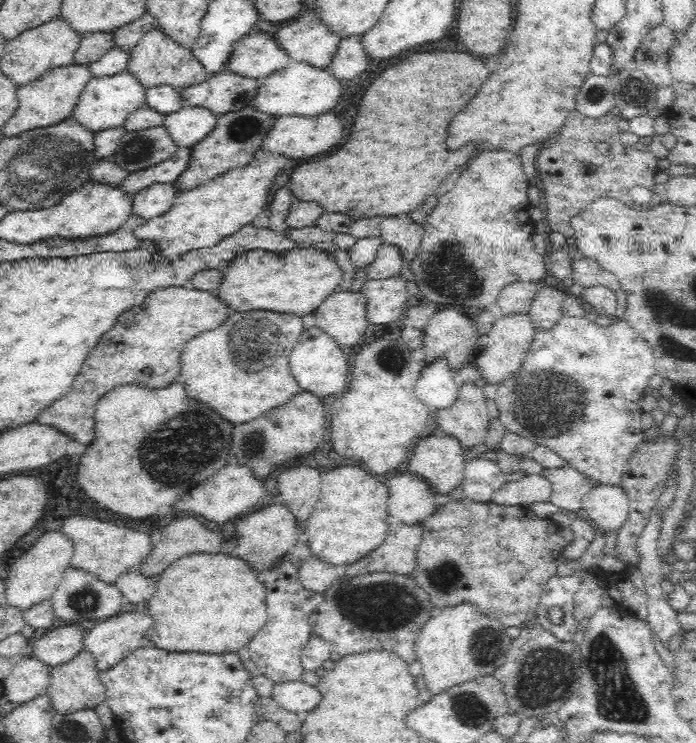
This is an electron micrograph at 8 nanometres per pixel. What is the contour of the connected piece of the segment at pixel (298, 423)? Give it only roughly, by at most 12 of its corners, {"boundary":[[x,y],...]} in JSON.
{"boundary":[[301,391],[234,428],[232,454],[258,477],[326,436],[322,397]]}

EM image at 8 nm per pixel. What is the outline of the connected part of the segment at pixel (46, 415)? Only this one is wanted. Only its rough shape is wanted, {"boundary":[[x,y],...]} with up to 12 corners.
{"boundary":[[152,292],[104,334],[36,420],[90,444],[94,406],[170,386],[180,354],[231,313],[215,292]]}

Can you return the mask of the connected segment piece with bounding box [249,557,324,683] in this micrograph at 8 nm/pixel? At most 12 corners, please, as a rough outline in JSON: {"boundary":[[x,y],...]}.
{"boundary":[[296,559],[257,572],[268,618],[250,640],[261,674],[301,680],[308,617],[323,593],[301,585]]}

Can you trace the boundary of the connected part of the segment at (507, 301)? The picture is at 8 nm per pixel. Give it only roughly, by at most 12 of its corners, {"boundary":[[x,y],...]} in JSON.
{"boundary":[[509,284],[496,303],[504,315],[527,314],[542,285]]}

